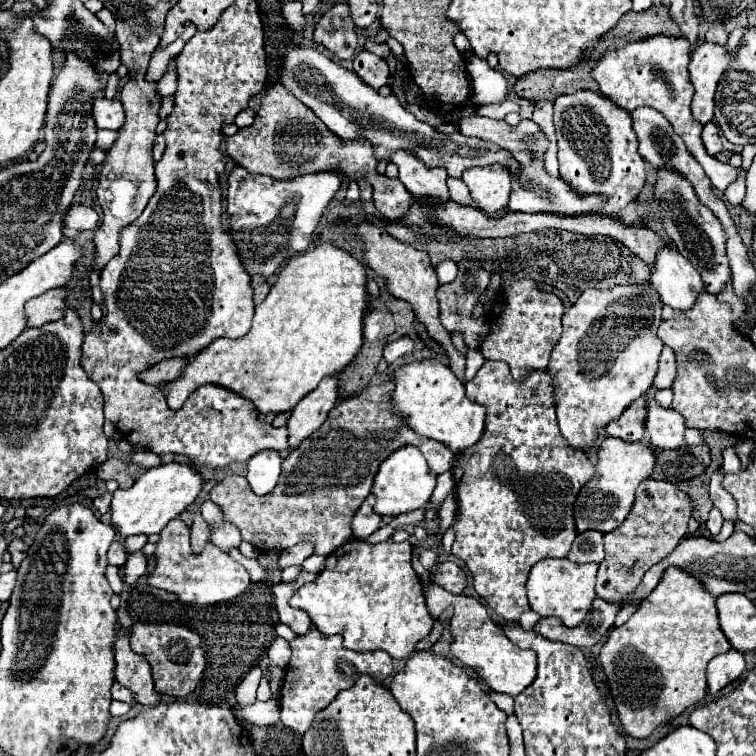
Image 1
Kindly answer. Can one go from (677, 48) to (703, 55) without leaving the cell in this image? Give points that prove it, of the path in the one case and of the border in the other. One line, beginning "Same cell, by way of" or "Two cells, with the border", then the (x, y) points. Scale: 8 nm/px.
Two cells, with the border (692, 49), (688, 66), (689, 81), (694, 87), (691, 107), (693, 117), (698, 121), (698, 124), (703, 126)

